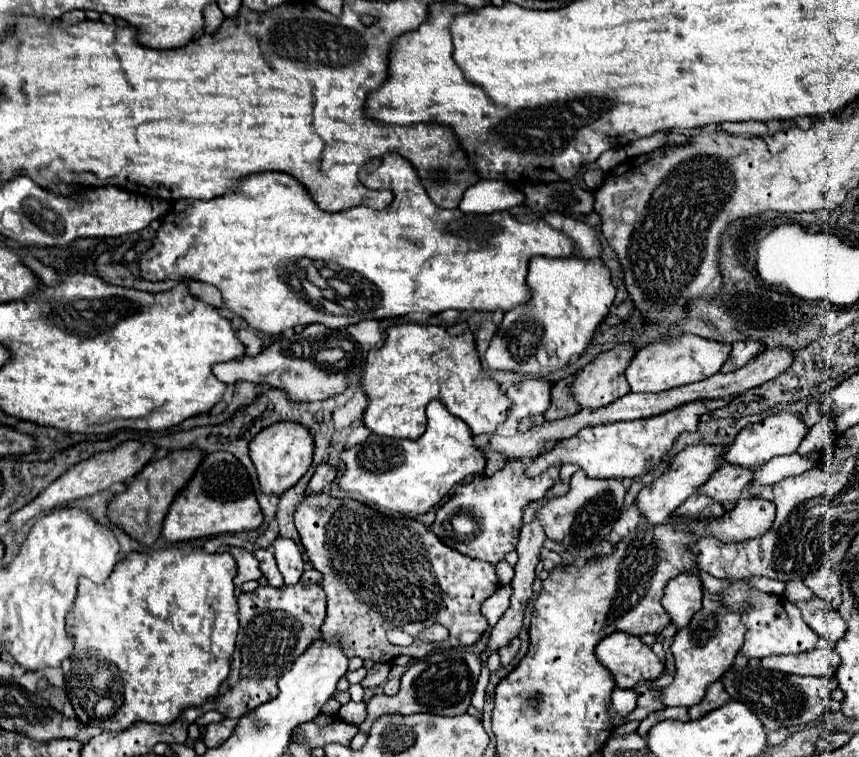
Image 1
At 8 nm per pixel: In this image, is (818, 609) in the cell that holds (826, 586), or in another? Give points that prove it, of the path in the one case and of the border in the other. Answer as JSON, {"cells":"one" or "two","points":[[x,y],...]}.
{"cells":"two","points":[[815,597],[821,598],[822,600],[824,600],[824,602],[827,602],[834,610],[838,609]]}

